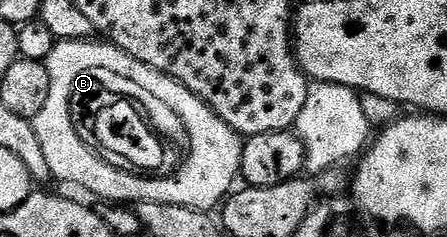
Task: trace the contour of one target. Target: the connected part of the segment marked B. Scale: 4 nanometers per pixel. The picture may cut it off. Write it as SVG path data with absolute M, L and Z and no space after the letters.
M108 42L54 43L47 67L52 84L47 106L39 110L31 123L54 181L74 184L93 196L109 200L105 202L124 202L129 206L163 202L203 213L213 210L209 208L216 209L234 191L233 183L238 183L241 175L243 137L191 90Z

